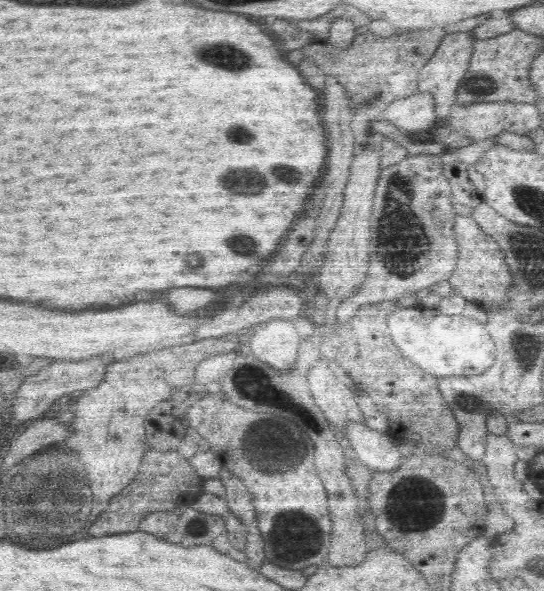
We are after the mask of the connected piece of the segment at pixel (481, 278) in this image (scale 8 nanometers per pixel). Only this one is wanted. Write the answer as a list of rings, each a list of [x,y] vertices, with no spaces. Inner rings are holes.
[[[456,214],[452,221],[454,221],[454,235],[456,235],[458,253],[460,253],[458,265],[456,265],[454,273],[450,275],[450,283],[452,283],[454,291],[458,291],[468,301],[476,301],[482,307],[492,307],[492,309],[506,307],[506,301],[508,301],[506,287],[512,283],[512,277],[504,263],[500,249],[496,247],[496,243],[490,237],[486,237],[480,231],[480,226],[474,223],[470,216]]]

